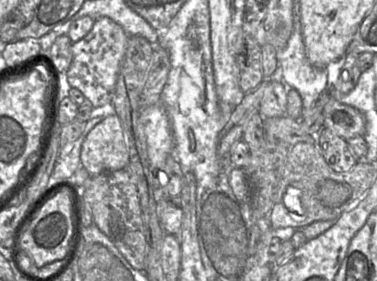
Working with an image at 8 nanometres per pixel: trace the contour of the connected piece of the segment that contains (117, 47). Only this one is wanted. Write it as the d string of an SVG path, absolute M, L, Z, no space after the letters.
M100 17L95 20L87 35L71 45L73 58L65 72L68 83L72 88L80 90L94 108L112 102L127 39L127 33L119 24L108 17Z

